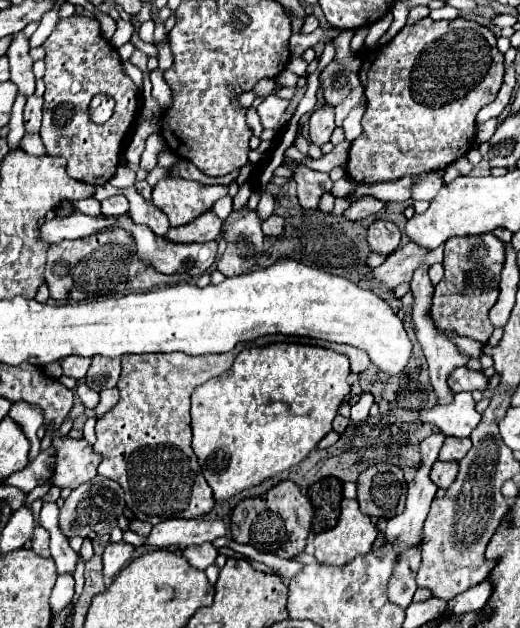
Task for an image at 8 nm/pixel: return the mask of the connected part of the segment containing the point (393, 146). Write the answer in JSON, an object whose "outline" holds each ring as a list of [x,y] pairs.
{"outline":[[[424,17],[414,25],[404,25],[390,43],[376,51],[368,51],[362,59],[358,77],[366,97],[366,113],[362,117],[364,133],[350,145],[346,175],[356,183],[394,181],[412,173],[446,169],[472,149],[476,113],[496,99],[504,77],[504,55],[496,49],[494,33],[474,21],[462,17],[434,21]]]}

